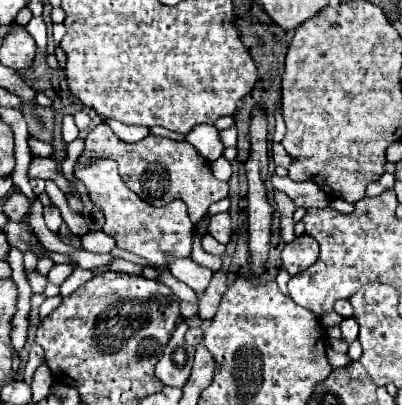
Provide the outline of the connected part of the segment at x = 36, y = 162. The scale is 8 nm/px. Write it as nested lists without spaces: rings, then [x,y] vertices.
[[[33,158],[31,166],[29,166],[29,178],[53,180],[65,196],[73,194],[73,188],[69,186],[67,178],[63,176],[63,170],[57,166],[57,160],[51,160],[51,158]]]

